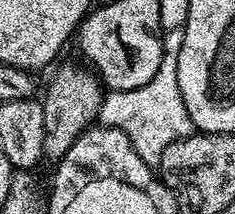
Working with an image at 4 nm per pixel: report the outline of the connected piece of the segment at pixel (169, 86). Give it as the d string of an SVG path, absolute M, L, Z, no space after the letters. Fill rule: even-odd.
M171 34L162 53L160 69L156 69L156 77L152 77L148 85L140 85L140 89L107 90L97 117L101 126L123 131L128 141L132 141L136 153L140 153L142 160L152 168L161 164L162 154L164 149L168 149L168 145L187 139L196 131L192 117L188 117L188 109L184 109L184 97L180 97L178 54L181 44L181 34Z

